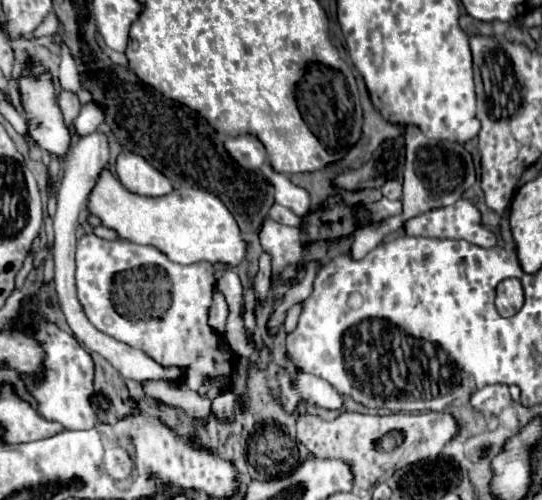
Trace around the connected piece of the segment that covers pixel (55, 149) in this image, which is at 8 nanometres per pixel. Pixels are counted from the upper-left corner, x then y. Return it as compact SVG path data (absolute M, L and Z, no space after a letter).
M30 62L26 64L24 74L18 78L18 92L20 92L22 114L24 114L24 120L26 120L26 124L28 124L28 132L26 132L26 134L28 134L28 138L34 140L34 144L36 144L40 150L48 152L50 156L56 156L58 160L64 160L66 154L68 154L72 136L70 136L70 130L68 130L66 124L64 124L62 110L60 110L58 100L56 100L52 74L44 72L44 74L40 74L38 78L32 78L32 76L28 76L28 68L30 68Z

